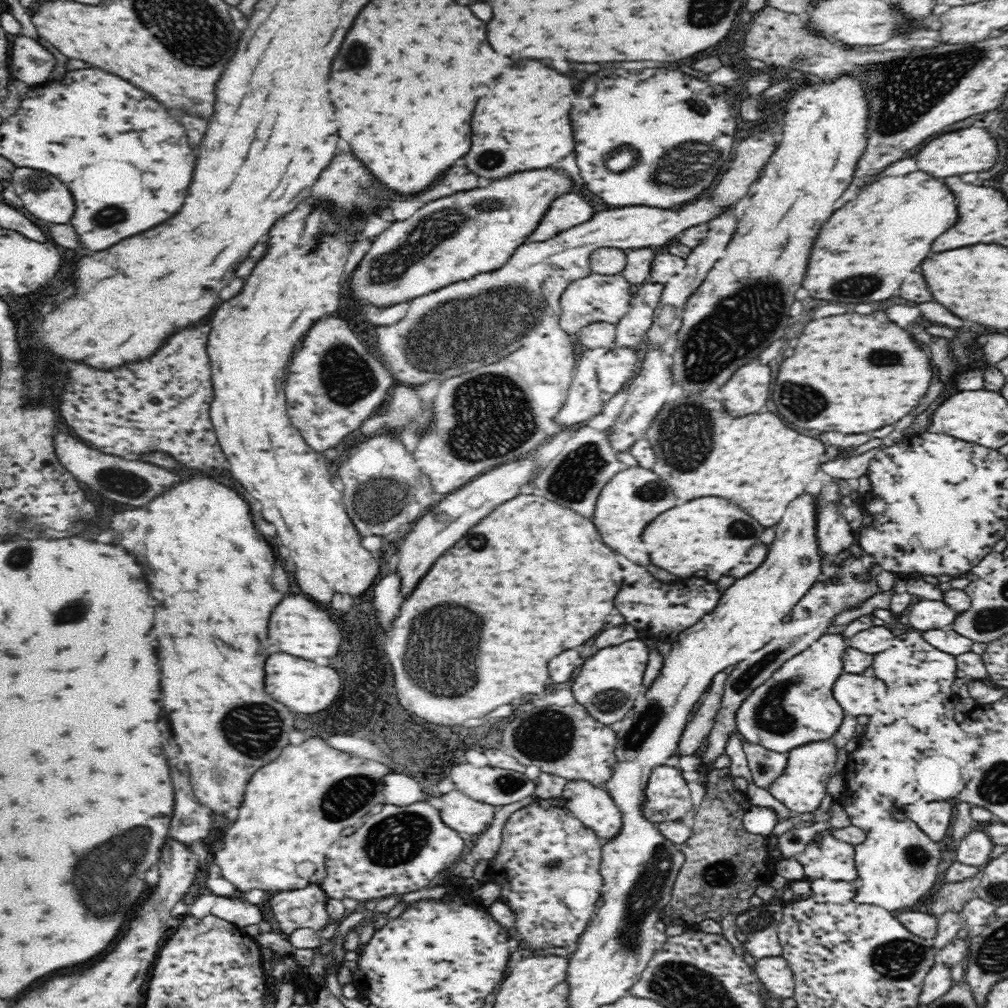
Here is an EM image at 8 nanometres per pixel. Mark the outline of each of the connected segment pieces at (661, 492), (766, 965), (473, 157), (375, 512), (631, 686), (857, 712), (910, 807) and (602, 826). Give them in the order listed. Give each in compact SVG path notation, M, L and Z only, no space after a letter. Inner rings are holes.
M632 466L632 468L616 472L598 493L593 512L594 524L602 536L602 542L608 548L616 550L618 554L626 556L628 560L640 566L648 566L650 556L644 544L638 542L640 538L636 536L640 536L640 530L644 530L650 520L654 520L658 514L662 514L664 510L672 506L676 506L676 496L668 483L652 469L646 470L646 468Z
M780 956L758 959L753 966L755 975L778 1000L792 998L795 982L787 960Z
M524 62L522 68L514 68L500 76L490 92L482 96L476 104L474 116L472 116L472 148L462 158L464 166L486 180L502 180L508 176L514 176L518 172L528 170L546 170L552 164L556 164L560 158L568 156L574 148L574 136L570 128L570 108L576 102L576 92L570 82L570 78L542 66L540 62Z
M378 431L350 450L336 476L344 485L341 493L347 515L361 536L405 537L412 532L412 525L436 504L432 483L420 480L420 472L426 475L418 467L413 453L398 438L398 432Z
M638 638L602 648L586 658L571 688L577 703L606 725L622 720L630 712L638 696L644 692L643 678L648 666L648 651L642 638Z
M840 674L834 686L832 695L840 705L844 715L853 717L872 715L881 708L888 689L882 680L876 677L863 676L863 674Z
M924 799L916 804L908 804L904 812L934 842L942 840L948 834L952 822L952 806L948 802Z
M584 779L567 780L561 797L566 800L572 815L596 831L602 841L612 838L620 830L620 808L604 785L592 784Z

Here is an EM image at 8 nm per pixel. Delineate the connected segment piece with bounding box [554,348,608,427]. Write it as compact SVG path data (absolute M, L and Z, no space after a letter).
M607 348L587 349L583 352L583 356L578 359L570 388L568 388L568 398L566 398L564 406L559 410L556 418L554 418L556 425L568 427L575 423L583 424L585 420L600 413L605 405L605 401L600 395L603 390L600 388L600 380L598 380L598 368L602 368L606 352L608 352Z

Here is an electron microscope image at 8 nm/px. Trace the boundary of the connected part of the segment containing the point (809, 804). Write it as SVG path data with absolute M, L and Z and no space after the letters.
M812 742L787 753L787 765L784 772L770 786L769 791L778 802L790 811L790 814L812 813L816 811L825 796L826 784L832 770L843 764L843 757L838 755L837 747L831 742Z

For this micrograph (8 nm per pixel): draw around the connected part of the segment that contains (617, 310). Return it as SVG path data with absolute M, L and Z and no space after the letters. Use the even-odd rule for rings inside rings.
M590 273L590 276L572 282L560 298L559 329L566 334L577 334L582 328L595 322L609 322L616 325L624 316L630 298L634 296L637 286L622 275L603 275Z

